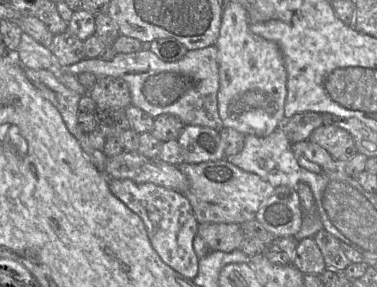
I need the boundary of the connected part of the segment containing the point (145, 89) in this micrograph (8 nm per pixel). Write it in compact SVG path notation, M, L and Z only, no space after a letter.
M216 45L197 50L188 50L183 58L165 62L151 50L134 53L118 53L110 60L100 58L83 59L75 64L59 67L59 73L79 75L90 72L101 77L115 77L125 80L131 94L131 104L153 118L161 114L177 116L184 125L199 125L220 131L223 122L218 112L219 90L218 49Z

